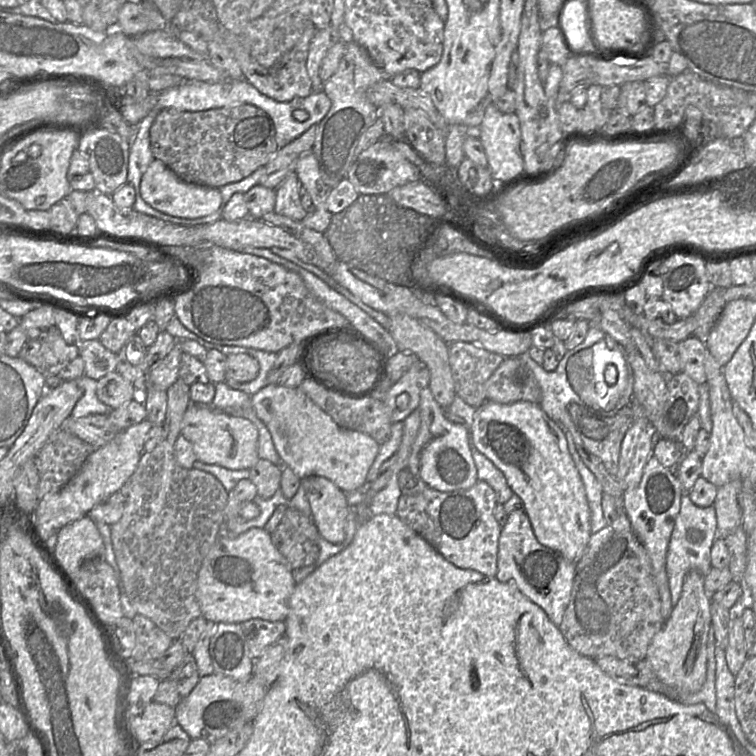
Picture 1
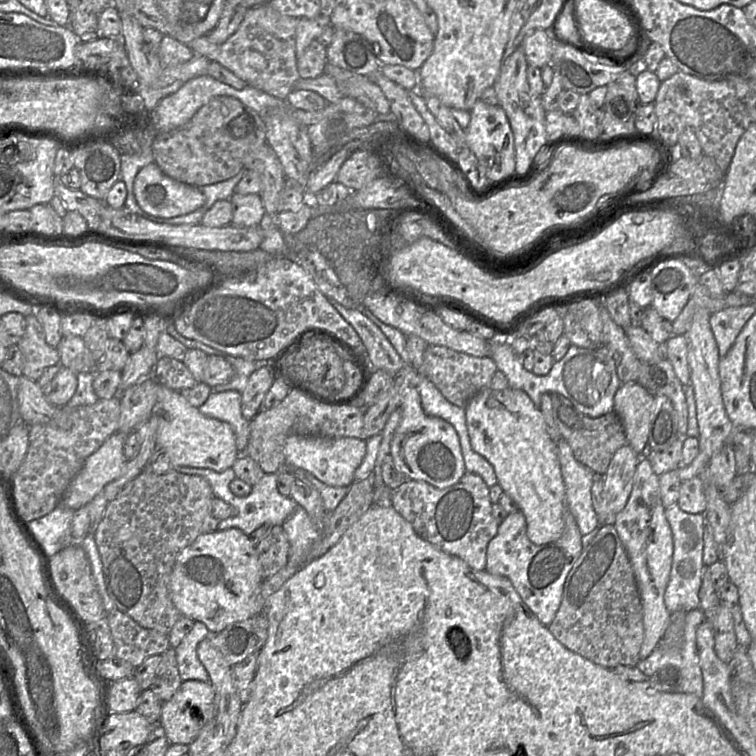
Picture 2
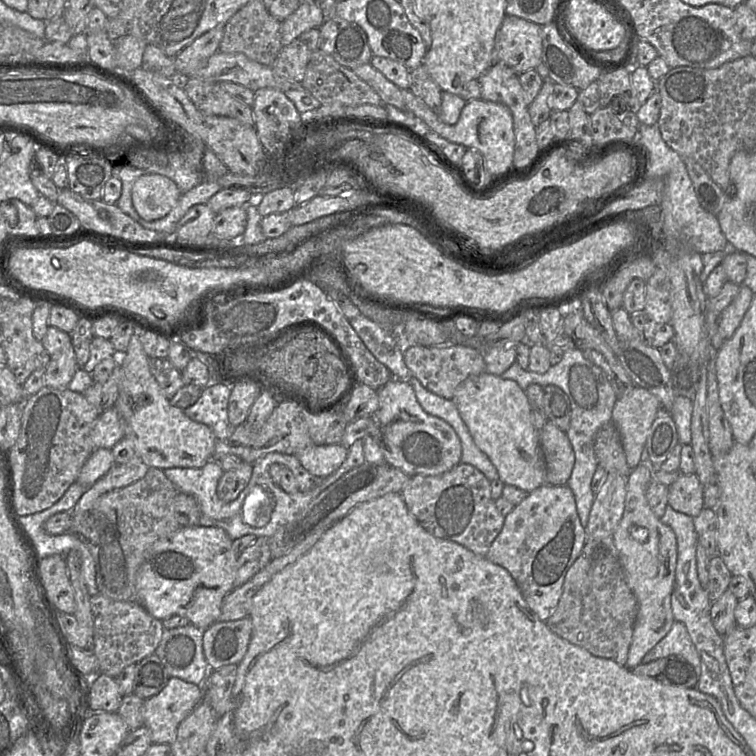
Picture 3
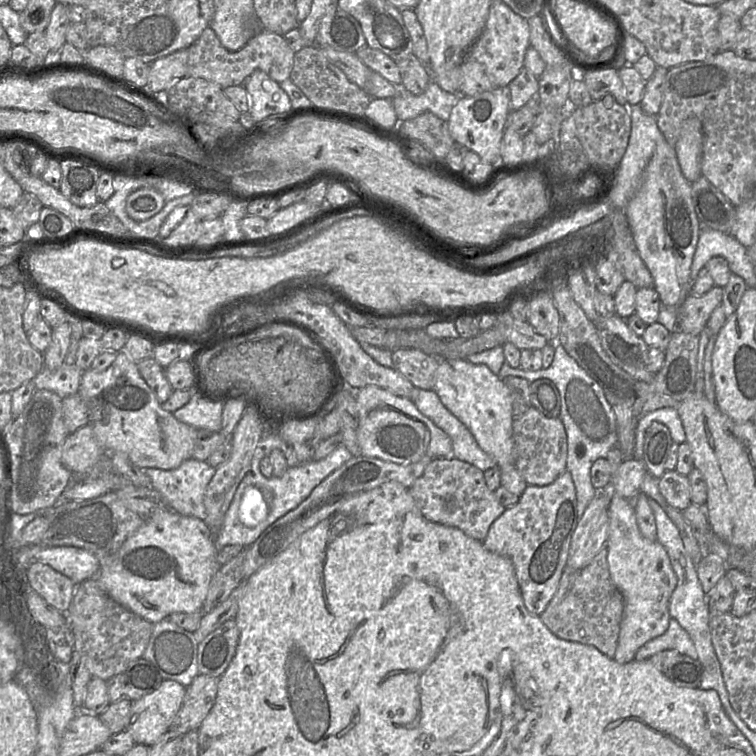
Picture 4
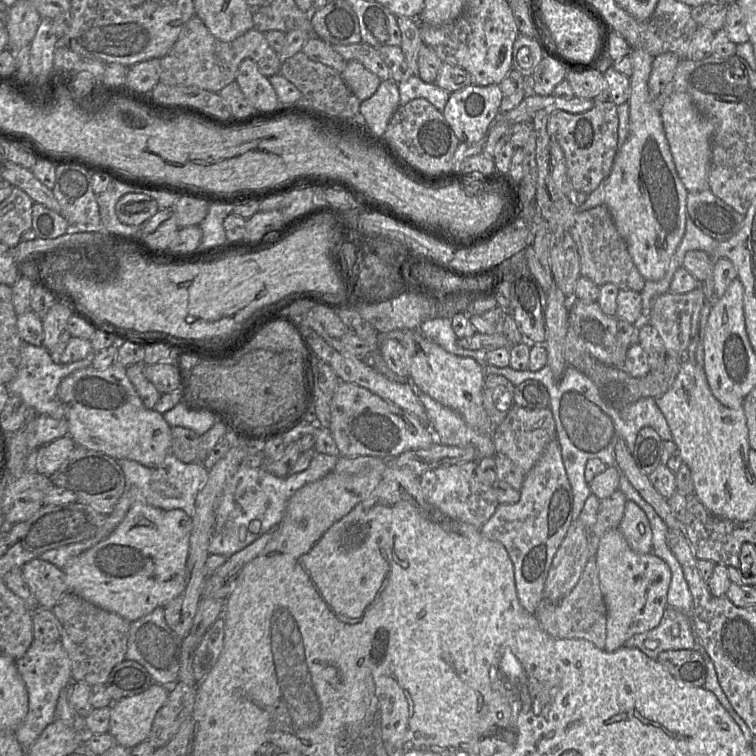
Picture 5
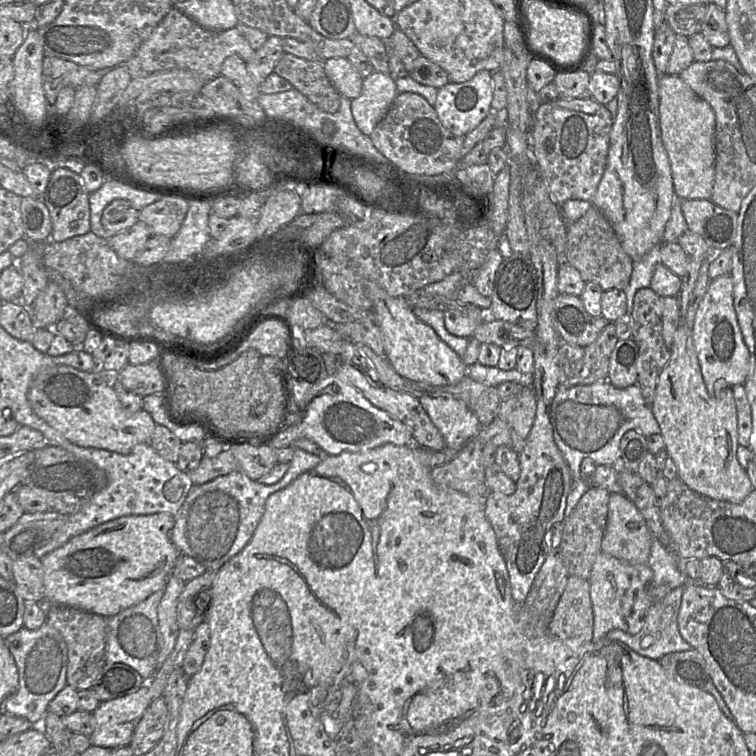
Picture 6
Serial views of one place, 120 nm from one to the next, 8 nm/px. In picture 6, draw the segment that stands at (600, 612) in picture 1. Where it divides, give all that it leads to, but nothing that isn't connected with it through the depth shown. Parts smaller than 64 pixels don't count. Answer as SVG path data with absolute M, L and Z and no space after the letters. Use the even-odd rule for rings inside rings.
M570 576L566 588L553 611L548 624L550 634L559 638L579 638L593 640L593 609L590 599L590 583L588 579Z

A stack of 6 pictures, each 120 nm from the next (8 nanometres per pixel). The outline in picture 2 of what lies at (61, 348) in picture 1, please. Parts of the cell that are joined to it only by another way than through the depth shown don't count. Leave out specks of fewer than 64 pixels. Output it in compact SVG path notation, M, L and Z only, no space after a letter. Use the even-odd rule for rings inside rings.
M35 313L25 316L25 332L17 346L22 354L22 375L30 380L36 381L47 367L60 361L56 347L46 342L43 327Z

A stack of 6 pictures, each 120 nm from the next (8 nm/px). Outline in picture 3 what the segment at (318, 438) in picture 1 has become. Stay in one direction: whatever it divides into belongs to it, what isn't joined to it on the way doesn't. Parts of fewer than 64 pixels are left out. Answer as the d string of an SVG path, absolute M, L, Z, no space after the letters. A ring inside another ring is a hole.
M342 444L313 445L298 452L296 457L312 475L326 477L344 462L348 448Z

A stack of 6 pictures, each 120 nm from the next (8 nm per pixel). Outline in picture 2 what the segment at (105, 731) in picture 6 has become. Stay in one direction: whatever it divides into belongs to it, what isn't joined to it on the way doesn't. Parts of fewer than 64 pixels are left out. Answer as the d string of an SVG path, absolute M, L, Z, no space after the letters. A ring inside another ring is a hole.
M199 680L182 681L173 696L163 702L159 724L163 727L170 744L187 744L195 740L202 727L215 713L215 693L210 682Z

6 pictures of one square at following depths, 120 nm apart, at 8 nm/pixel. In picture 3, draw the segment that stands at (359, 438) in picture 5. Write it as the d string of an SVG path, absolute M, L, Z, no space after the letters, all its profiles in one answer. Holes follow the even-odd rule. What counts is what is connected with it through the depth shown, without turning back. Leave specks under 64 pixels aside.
M391 380L376 391L379 408L371 417L378 429L377 441L386 464L399 468L409 476L416 474L436 476L451 470L461 462L462 446L455 430L444 420L429 415L422 409L409 382Z

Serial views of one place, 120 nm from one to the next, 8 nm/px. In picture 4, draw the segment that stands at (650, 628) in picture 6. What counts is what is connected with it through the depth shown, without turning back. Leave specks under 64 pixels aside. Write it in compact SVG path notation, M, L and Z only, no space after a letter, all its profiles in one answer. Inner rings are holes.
M670 618L669 626L662 635L648 641L638 649L634 660L647 660L658 652L670 649L693 659L698 658L694 643L689 634L673 618Z

